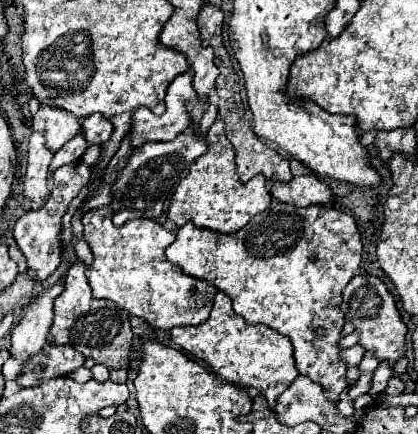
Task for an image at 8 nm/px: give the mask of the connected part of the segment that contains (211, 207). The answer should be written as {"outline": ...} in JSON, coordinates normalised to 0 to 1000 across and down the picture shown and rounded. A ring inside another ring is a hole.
{"outline":[[[519,272],[514,286],[500,295],[495,332],[500,332],[495,350],[462,373],[452,401],[428,419],[409,456],[400,502],[414,507],[423,521],[438,521],[447,507],[457,507],[471,521],[553,539],[577,530],[610,493],[648,475],[648,447],[639,442],[639,410],[610,406],[591,424],[581,424],[567,410],[562,350],[538,313],[538,281],[529,272]]]}

